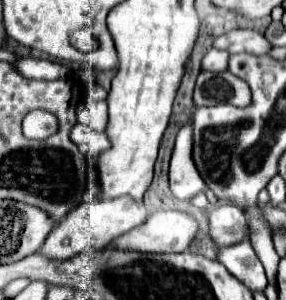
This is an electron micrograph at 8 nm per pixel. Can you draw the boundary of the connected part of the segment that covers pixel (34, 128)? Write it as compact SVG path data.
M43 109L31 111L23 123L23 135L27 139L47 139L47 137L55 135L57 129L59 129L59 121L55 119L55 115L47 113Z

